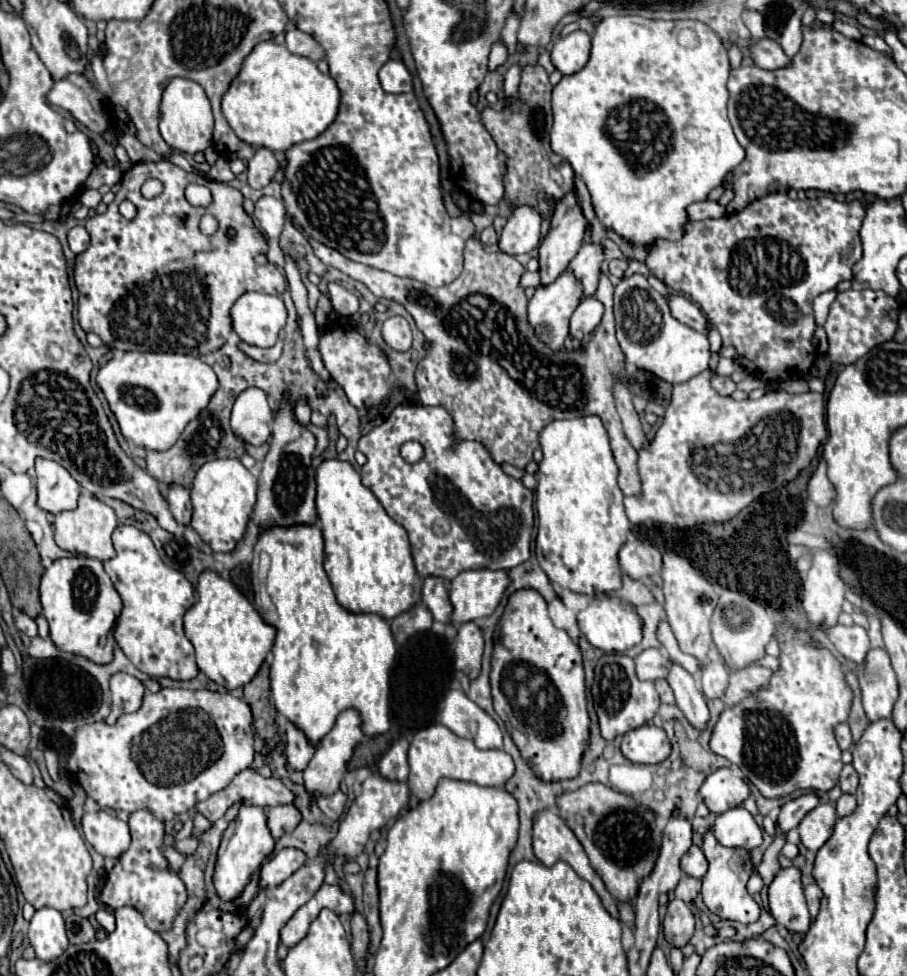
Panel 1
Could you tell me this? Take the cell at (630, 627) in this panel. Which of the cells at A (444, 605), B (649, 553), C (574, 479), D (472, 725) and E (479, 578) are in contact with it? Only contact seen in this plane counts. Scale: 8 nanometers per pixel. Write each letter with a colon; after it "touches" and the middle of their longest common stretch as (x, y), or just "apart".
A: apart
B: apart
C: touches (600, 595)
D: apart
E: apart

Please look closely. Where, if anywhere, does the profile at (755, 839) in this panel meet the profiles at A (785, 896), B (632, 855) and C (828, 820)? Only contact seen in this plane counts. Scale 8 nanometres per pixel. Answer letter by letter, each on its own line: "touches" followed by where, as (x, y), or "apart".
A: apart
B: apart
C: apart

